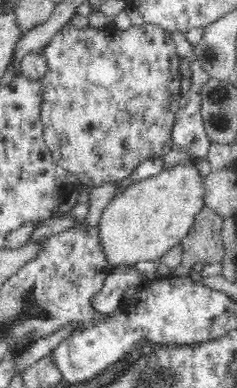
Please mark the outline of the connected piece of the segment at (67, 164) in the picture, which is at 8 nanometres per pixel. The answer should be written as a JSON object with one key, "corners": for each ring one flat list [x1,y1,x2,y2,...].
{"corners":[[71,22,65,24,62,30,55,34,55,37,43,48,42,54,45,56,47,64,46,74,39,79,43,85,43,104,41,108,41,116,44,126,44,139,47,147,49,147,53,160,63,168,66,172,70,172,77,177,77,182,83,186,101,186,109,182,118,182,129,176,133,172,132,168,137,166,142,160,149,157,159,155,163,158,165,154,173,150,170,132,175,124,176,114,178,113,180,104,180,86,182,75,179,73,179,54,175,49,175,44,171,40,171,33,159,25,147,24,144,22,142,26,131,26,128,30,120,31,119,29,110,29,109,32,97,31,92,27,89,30,81,31,81,29,73,26]]}

